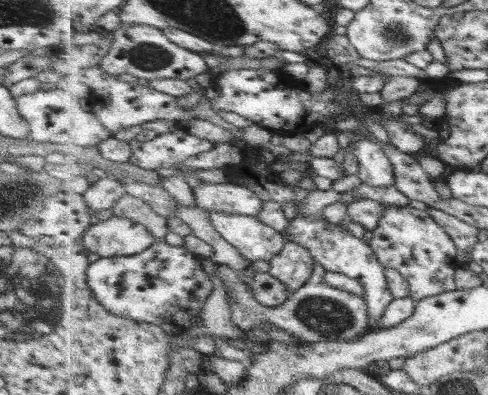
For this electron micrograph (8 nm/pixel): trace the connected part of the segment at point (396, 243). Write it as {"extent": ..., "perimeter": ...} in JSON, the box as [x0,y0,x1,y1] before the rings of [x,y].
{"extent":[369,204,462,301],"perimeter":[[[385,204],[380,224],[372,232],[369,245],[375,251],[376,258],[384,268],[394,269],[408,280],[409,297],[412,300],[418,301],[456,290],[454,273],[462,265],[458,259],[459,249],[428,209]]]}

